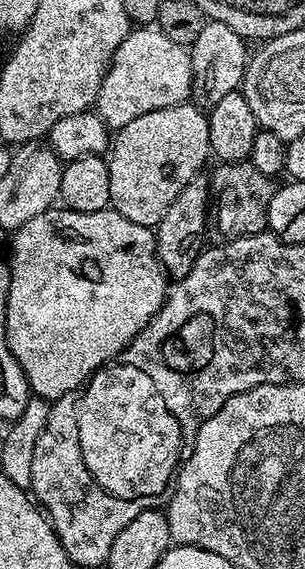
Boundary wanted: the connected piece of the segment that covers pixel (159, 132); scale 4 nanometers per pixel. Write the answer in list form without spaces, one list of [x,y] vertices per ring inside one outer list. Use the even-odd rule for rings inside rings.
[[[193,101],[167,105],[163,109],[155,109],[151,113],[143,113],[143,117],[135,117],[128,125],[116,128],[111,139],[111,150],[107,155],[109,172],[111,173],[112,210],[117,211],[127,221],[135,221],[135,225],[153,229],[163,221],[167,209],[171,209],[171,201],[183,193],[183,189],[192,179],[202,174],[205,162],[211,159],[209,149],[209,116],[204,110],[193,104]]]

